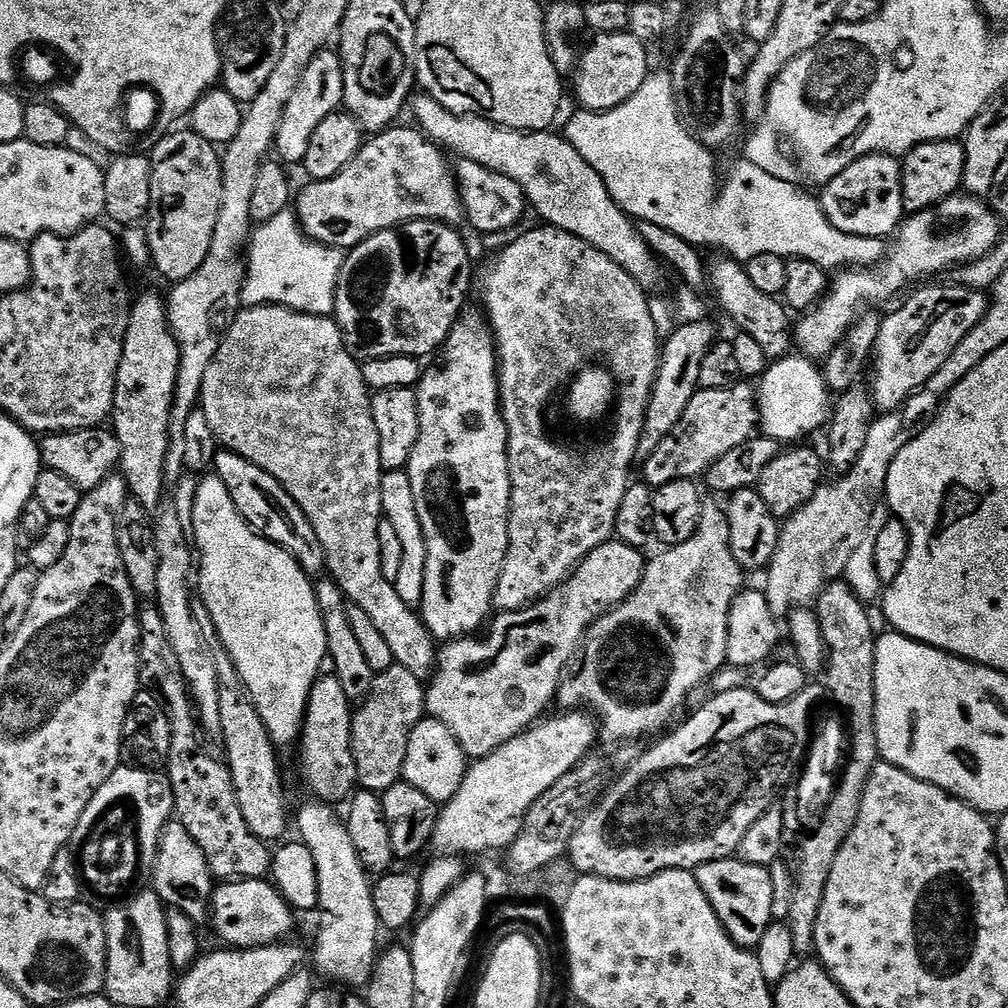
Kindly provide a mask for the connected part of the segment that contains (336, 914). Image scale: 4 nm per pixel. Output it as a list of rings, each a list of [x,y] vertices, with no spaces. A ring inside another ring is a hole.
[[[319,798],[309,799],[309,804],[300,808],[300,834],[299,839],[303,841],[314,856],[317,864],[317,880],[320,886],[319,911],[324,911],[328,917],[325,918],[325,928],[321,930],[320,937],[316,940],[316,968],[325,976],[325,981],[336,986],[343,986],[348,990],[360,990],[367,985],[372,978],[372,969],[376,967],[378,953],[381,951],[380,919],[374,908],[372,897],[372,884],[369,873],[365,872],[362,862],[358,858],[358,850],[354,850],[354,842],[350,842],[348,825],[335,812],[331,803]]]

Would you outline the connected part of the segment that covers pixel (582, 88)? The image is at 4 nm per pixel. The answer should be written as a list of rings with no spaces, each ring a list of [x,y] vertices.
[[[630,31],[616,32],[612,36],[603,34],[595,37],[596,41],[583,53],[588,60],[580,60],[576,76],[576,96],[580,99],[579,107],[589,112],[609,112],[622,106],[646,82],[650,74],[648,68],[649,45],[632,35]]]

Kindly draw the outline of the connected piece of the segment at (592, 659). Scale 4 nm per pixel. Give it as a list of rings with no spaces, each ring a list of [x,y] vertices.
[[[705,499],[700,506],[700,521],[691,538],[660,551],[664,552],[645,563],[640,585],[617,608],[600,616],[589,628],[582,641],[584,661],[580,669],[561,680],[556,692],[555,703],[561,704],[561,709],[595,713],[599,739],[605,740],[608,746],[620,746],[625,743],[623,740],[636,740],[651,732],[663,733],[673,723],[676,711],[691,698],[692,691],[707,685],[728,664],[730,610],[738,594],[745,591],[746,573],[732,551],[725,505]]]

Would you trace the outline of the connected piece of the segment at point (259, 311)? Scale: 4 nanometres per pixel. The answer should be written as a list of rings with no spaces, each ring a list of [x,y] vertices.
[[[265,306],[263,308],[244,308],[236,313],[234,322],[227,325],[218,346],[218,354],[214,354],[210,366],[206,366],[206,378],[202,378],[198,408],[199,411],[206,414],[206,419],[210,422],[210,430],[214,430],[221,449],[238,454],[242,458],[254,462],[254,466],[266,470],[266,474],[273,476],[286,490],[286,494],[290,494],[290,498],[294,498],[294,502],[298,502],[302,514],[306,514],[310,526],[314,526],[314,534],[318,534],[318,542],[322,542],[326,568],[331,579],[335,580],[336,585],[344,591],[345,597],[355,607],[366,610],[370,622],[374,622],[374,626],[378,626],[378,630],[382,633],[382,638],[386,638],[386,642],[390,642],[390,654],[393,661],[408,668],[412,674],[424,680],[431,677],[435,671],[438,659],[438,641],[424,624],[419,611],[406,602],[402,602],[402,598],[398,598],[395,583],[388,580],[386,574],[382,574],[382,550],[378,550],[378,526],[384,515],[382,478],[386,469],[380,457],[378,426],[374,426],[372,397],[373,393],[364,380],[361,361],[350,354],[344,341],[344,335],[341,334],[335,319],[327,316],[307,316],[305,312],[295,312],[292,308]]]

